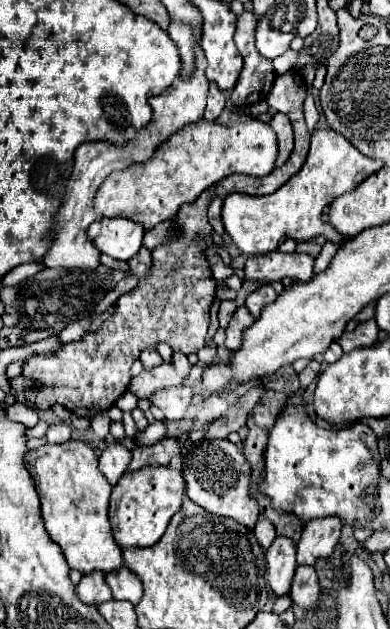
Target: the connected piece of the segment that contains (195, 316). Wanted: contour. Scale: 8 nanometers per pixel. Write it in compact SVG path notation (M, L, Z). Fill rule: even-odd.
M289 70L277 76L267 96L267 104L273 106L277 112L287 114L293 124L295 148L289 160L281 168L275 168L271 174L263 178L253 178L243 174L227 176L215 186L207 188L195 202L181 206L177 214L177 224L183 228L183 238L153 250L155 262L147 278L143 278L137 284L137 288L133 288L131 292L123 294L117 300L117 310L113 312L113 316L109 316L103 322L103 326L97 332L89 332L81 340L65 344L55 354L37 354L25 360L23 376L33 378L41 384L39 390L23 390L23 396L29 402L29 406L39 410L49 410L55 404L63 404L77 416L93 418L97 414L107 412L117 402L117 398L127 390L129 368L145 348L151 348L157 342L165 342L175 352L183 352L185 356L189 356L189 354L197 354L205 346L207 328L209 328L209 308L215 300L215 290L217 290L215 278L205 258L207 248L217 250L217 246L211 240L213 228L207 222L207 206L215 196L227 196L231 192L243 192L251 196L273 194L293 174L297 174L297 170L303 166L307 158L309 138L311 138L303 116L305 96L307 96L307 88L299 72ZM197 236L203 236L207 240L207 248L195 242Z

